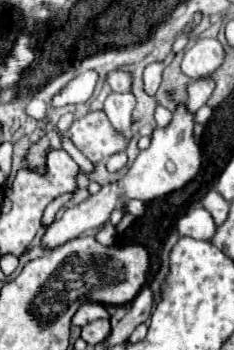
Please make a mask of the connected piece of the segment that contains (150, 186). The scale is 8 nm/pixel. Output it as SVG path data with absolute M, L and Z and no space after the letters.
M178 103L176 109L172 111L172 121L166 127L156 127L152 131L150 147L140 151L140 155L128 167L124 177L114 185L102 187L96 195L90 195L80 205L66 209L60 219L54 219L46 227L40 247L44 251L50 251L64 245L66 241L74 237L80 237L82 231L102 227L110 219L112 209L122 209L122 205L126 205L130 199L152 201L176 189L182 189L186 183L190 183L198 175L200 165L202 165L202 153L200 153L200 141L194 137L194 113L188 111L186 103Z

